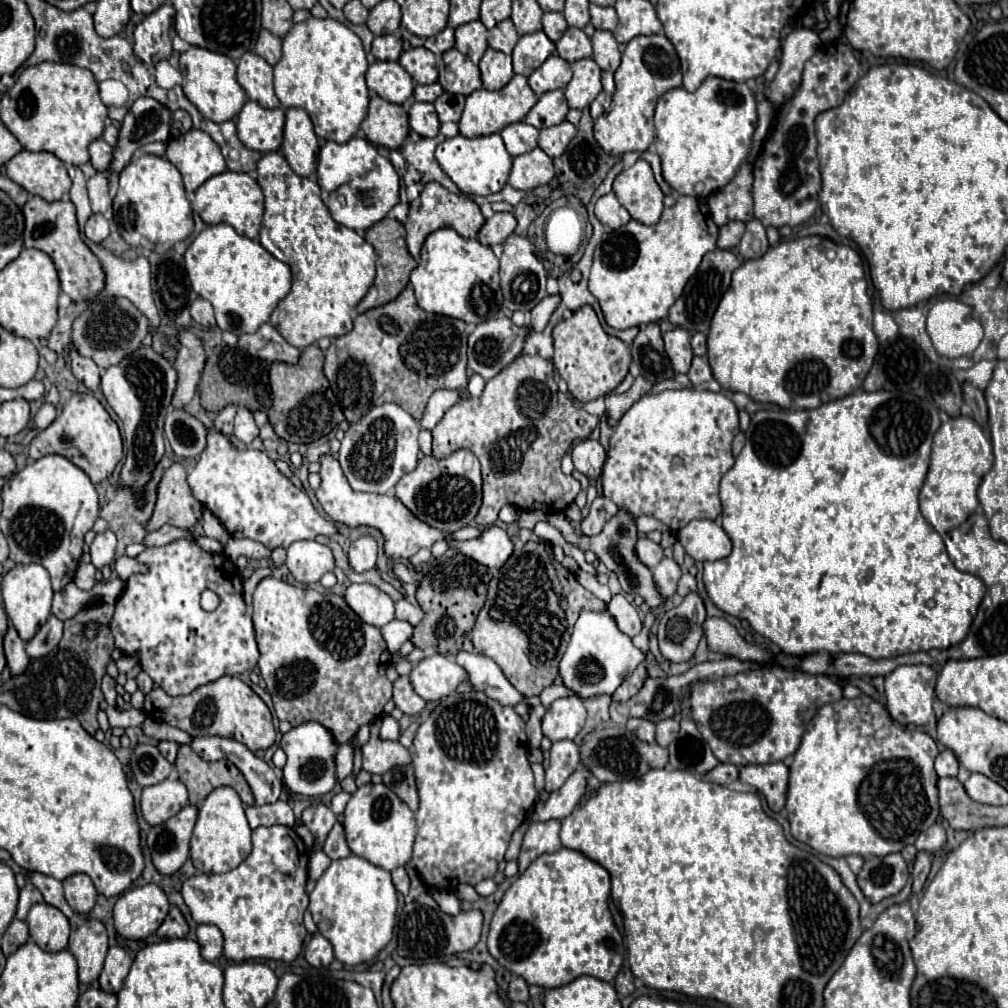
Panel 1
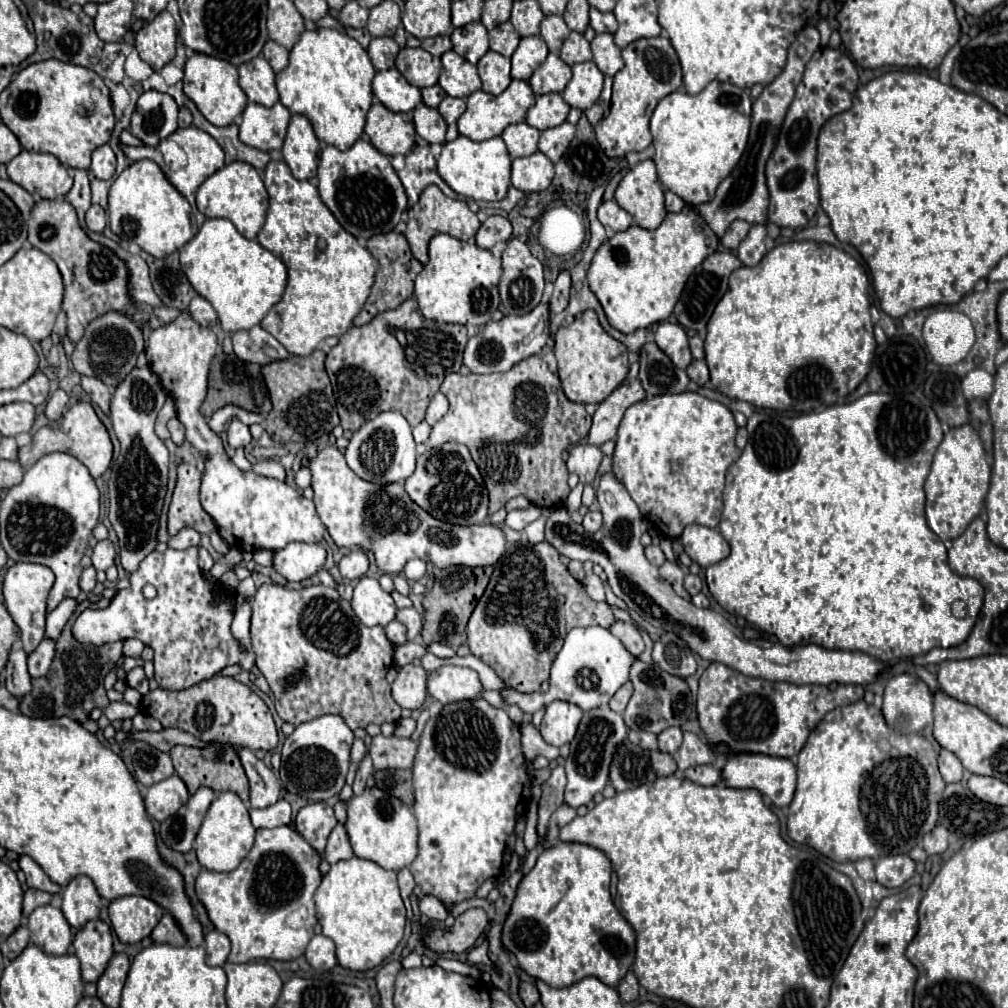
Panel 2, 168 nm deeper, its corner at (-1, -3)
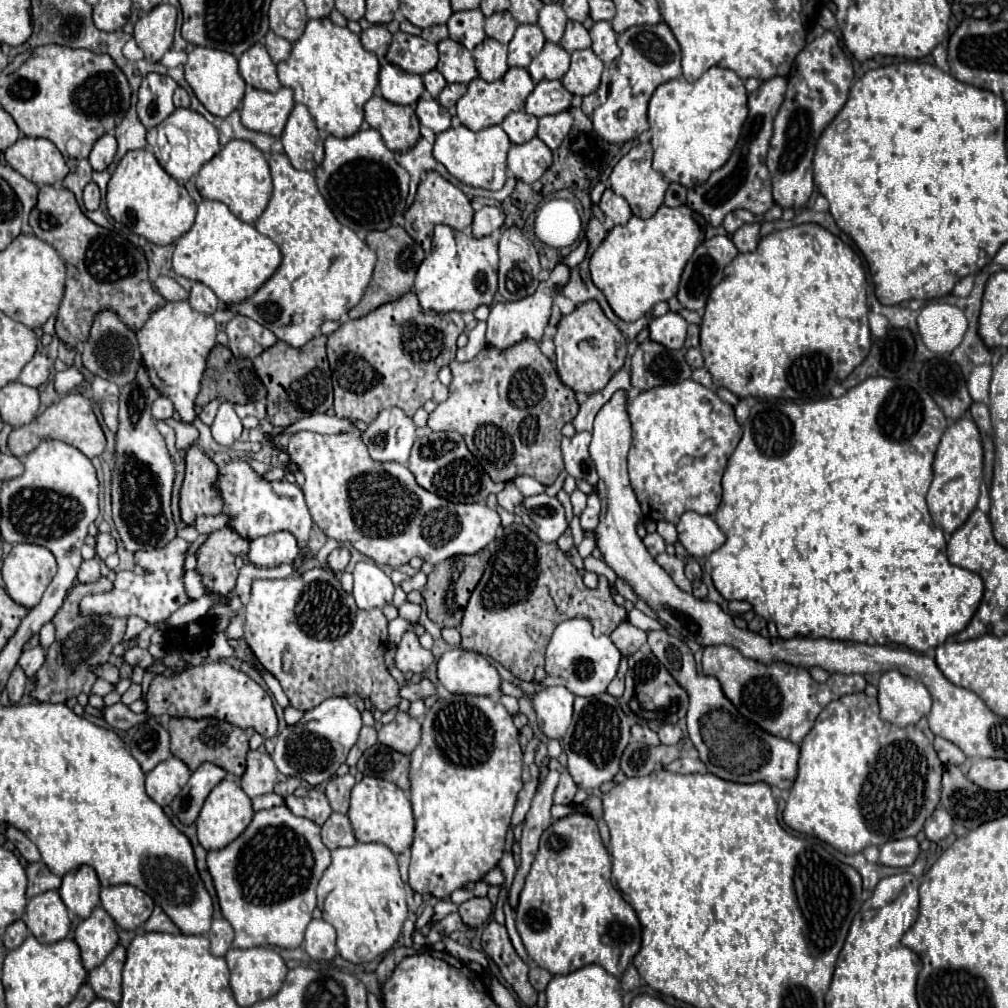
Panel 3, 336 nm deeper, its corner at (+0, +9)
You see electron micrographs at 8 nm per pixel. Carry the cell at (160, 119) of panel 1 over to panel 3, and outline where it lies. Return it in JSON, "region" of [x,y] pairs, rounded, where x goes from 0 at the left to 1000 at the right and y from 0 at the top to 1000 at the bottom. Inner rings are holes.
{"region":[[[148,72],[138,88],[138,100],[136,100],[136,112],[140,122],[150,128],[162,122],[172,110],[172,90],[176,82],[168,74]]]}

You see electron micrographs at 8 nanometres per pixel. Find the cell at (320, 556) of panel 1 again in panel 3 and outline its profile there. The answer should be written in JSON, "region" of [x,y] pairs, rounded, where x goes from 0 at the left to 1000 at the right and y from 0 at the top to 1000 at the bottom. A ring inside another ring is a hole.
{"region":[[[285,527],[251,535],[247,539],[247,549],[245,549],[247,557],[257,563],[275,563],[281,559],[291,559],[295,551],[297,551],[295,537]]]}

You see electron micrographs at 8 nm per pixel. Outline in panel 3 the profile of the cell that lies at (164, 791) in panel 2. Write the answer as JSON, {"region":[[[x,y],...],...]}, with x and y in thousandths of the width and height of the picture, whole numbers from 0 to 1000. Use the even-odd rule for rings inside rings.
{"region":[[[168,751],[160,755],[152,765],[146,767],[146,775],[144,775],[146,789],[156,799],[166,801],[170,799],[174,789],[180,785],[180,781],[188,775],[188,769],[189,765],[180,753]]]}

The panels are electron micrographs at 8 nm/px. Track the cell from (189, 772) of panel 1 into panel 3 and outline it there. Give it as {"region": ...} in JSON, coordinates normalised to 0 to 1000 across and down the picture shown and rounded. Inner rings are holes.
{"region":[[[170,711],[166,717],[166,725],[170,729],[170,747],[178,751],[189,765],[193,765],[199,757],[213,757],[221,761],[225,767],[239,771],[243,765],[243,749],[247,745],[247,731],[253,727],[251,723],[237,723],[225,715],[201,711]]]}

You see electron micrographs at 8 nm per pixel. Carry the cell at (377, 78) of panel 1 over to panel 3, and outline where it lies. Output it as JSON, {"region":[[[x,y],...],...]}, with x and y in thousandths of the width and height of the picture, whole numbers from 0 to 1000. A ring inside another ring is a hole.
{"region":[[[382,63],[376,72],[376,88],[380,96],[394,104],[410,104],[418,98],[422,86],[418,74],[402,72],[394,64]]]}

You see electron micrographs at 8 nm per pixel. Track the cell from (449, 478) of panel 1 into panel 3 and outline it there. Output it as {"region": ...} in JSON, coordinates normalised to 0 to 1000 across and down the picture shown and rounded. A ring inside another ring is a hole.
{"region":[[[443,428],[443,430],[426,430],[424,434],[418,434],[412,438],[408,445],[408,453],[404,463],[412,471],[414,479],[443,495],[449,499],[481,499],[485,489],[497,487],[495,479],[489,479],[487,473],[481,469],[481,465],[475,461],[475,457],[467,451],[467,447],[461,443],[459,434],[453,428]]]}

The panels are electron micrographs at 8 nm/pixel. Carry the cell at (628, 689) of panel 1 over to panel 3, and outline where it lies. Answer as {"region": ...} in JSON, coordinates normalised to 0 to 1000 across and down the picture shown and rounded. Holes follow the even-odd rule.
{"region":[[[618,654],[616,660],[614,660],[614,666],[610,670],[610,674],[604,678],[602,682],[602,688],[608,689],[608,691],[616,691],[618,689],[618,674],[620,674],[620,666],[622,666],[622,656]]]}

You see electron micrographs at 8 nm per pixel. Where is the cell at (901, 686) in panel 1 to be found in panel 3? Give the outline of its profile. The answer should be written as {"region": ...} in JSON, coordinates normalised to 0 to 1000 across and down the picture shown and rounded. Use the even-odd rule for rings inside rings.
{"region":[[[888,664],[874,670],[870,693],[874,701],[874,713],[890,721],[910,717],[924,705],[924,689],[920,682]]]}

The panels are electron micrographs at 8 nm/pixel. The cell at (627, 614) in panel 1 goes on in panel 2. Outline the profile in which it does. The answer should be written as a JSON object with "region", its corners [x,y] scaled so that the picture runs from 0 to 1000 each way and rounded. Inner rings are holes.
{"region":[[[609,616],[609,620],[605,622],[605,628],[611,630],[627,650],[633,652],[639,646],[639,636],[637,636],[637,630],[631,620],[619,618],[619,616]]]}

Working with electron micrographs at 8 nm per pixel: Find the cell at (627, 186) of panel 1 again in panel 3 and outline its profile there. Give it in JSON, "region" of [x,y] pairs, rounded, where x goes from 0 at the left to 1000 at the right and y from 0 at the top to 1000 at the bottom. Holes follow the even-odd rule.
{"region":[[[640,142],[640,144],[632,144],[628,146],[606,170],[604,174],[604,182],[606,182],[606,188],[616,193],[618,197],[622,197],[622,201],[626,203],[626,209],[630,215],[636,215],[636,217],[642,217],[646,215],[656,203],[658,203],[658,195],[660,195],[660,189],[662,189],[662,180],[658,178],[656,172],[652,172],[648,166],[646,166],[646,156],[648,156],[648,150],[646,150],[646,144]]]}

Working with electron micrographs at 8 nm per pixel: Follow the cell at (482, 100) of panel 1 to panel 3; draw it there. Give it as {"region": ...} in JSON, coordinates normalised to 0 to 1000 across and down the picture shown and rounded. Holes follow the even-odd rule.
{"region":[[[507,66],[499,78],[489,82],[483,82],[477,76],[473,76],[463,84],[463,92],[453,100],[453,116],[467,130],[477,130],[481,126],[495,124],[505,112],[519,108],[519,102],[529,90],[529,86],[531,82],[527,74],[523,72],[523,68],[517,68],[517,66]]]}

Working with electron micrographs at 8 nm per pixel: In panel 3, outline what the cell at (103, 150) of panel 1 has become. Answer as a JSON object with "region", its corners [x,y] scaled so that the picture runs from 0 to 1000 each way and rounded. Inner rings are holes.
{"region":[[[110,132],[96,138],[96,142],[92,144],[92,150],[88,154],[88,162],[90,162],[92,170],[106,168],[110,164],[112,156],[114,156],[114,150],[116,150],[116,140],[114,140],[114,136]]]}

